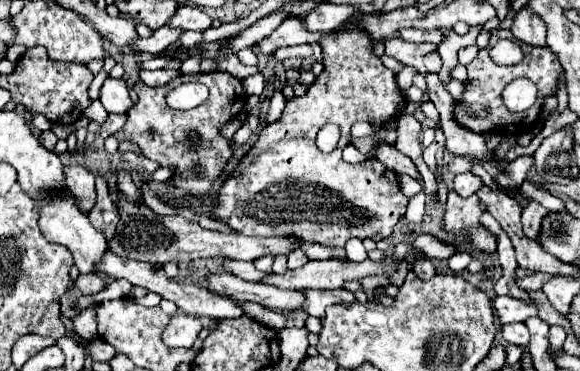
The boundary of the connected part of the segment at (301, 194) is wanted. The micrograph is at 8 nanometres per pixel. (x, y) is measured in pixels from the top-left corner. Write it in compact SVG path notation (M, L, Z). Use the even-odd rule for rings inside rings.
M343 29L343 33L335 33L335 37L323 37L319 45L323 51L323 73L303 97L287 101L283 117L277 123L269 123L261 129L257 143L221 185L219 197L211 209L213 219L243 235L297 237L297 241L309 241L327 247L345 247L351 237L369 237L373 241L387 239L407 209L407 197L403 197L399 189L397 175L377 159L349 165L341 159L341 149L349 145L353 123L369 121L383 125L403 111L405 97L399 93L395 75L373 53L373 41L367 37L367 33L363 33L363 29ZM325 123L335 123L341 129L339 145L329 155L315 147L315 135Z

